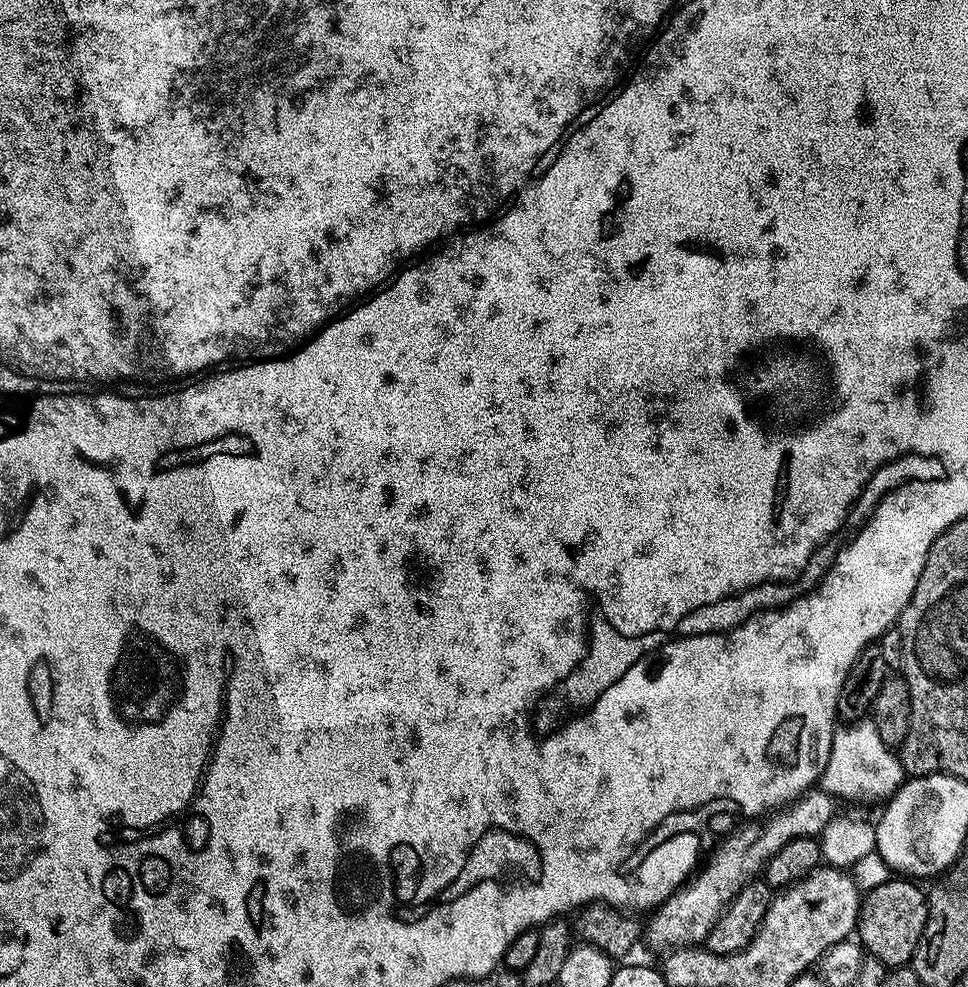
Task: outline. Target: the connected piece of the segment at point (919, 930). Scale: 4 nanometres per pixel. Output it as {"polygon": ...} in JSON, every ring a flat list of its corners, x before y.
{"polygon":[[906,878,887,880,882,886,867,889,860,905,860,919,858,921,858,940,865,953,873,960,880,960,889,969,907,965,916,955,924,939,924,927,928,921,928,898,925,889,920,889,919,883,911,882]]}

